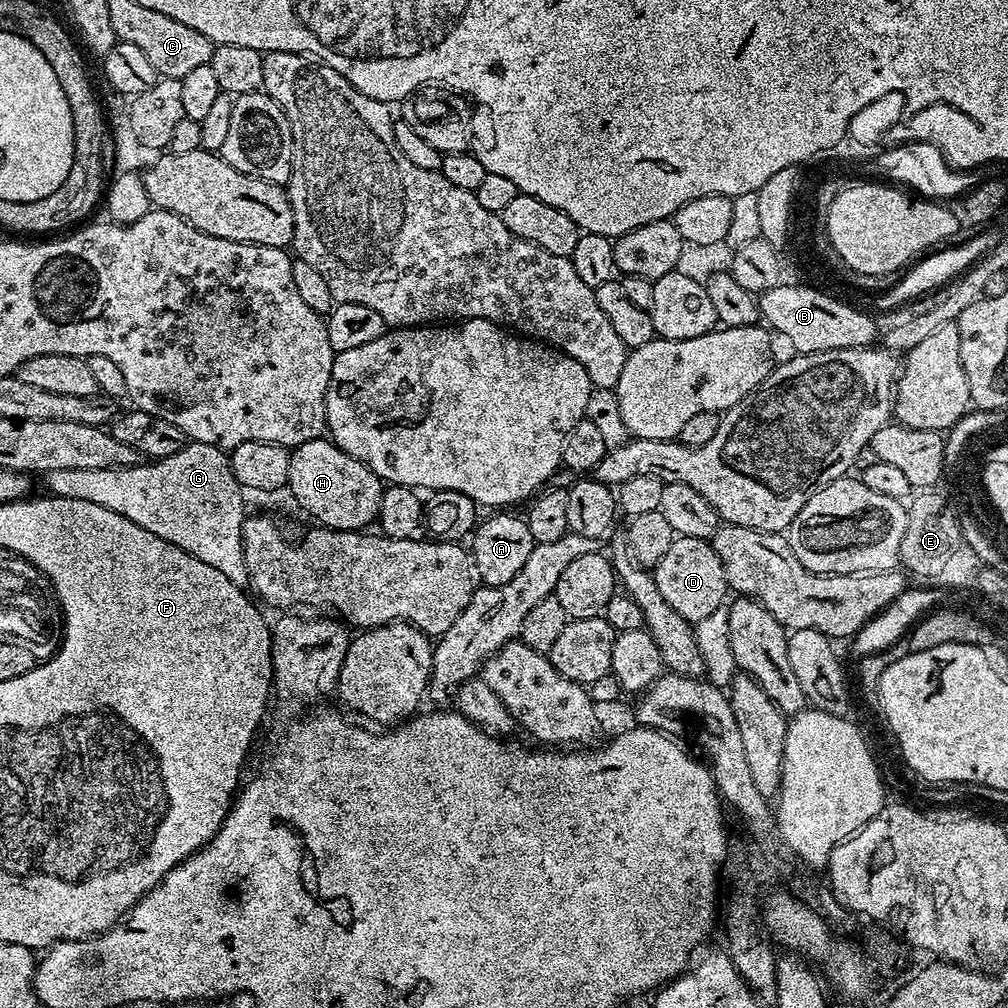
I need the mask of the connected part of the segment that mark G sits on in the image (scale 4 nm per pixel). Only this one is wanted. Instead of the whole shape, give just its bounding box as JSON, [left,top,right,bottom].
[46,442,249,586]

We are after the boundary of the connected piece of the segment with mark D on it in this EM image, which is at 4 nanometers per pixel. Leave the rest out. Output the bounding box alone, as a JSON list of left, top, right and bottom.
[654,536,730,626]

